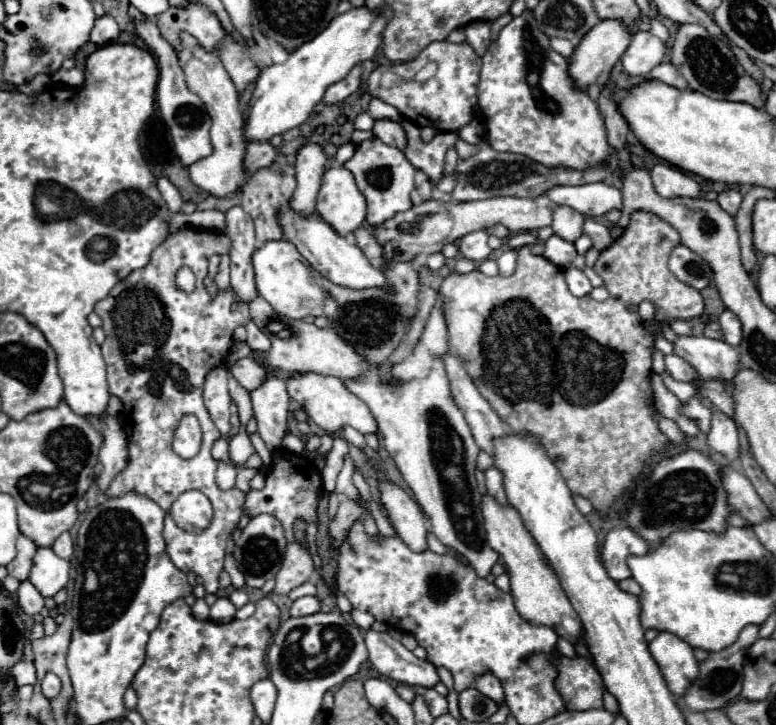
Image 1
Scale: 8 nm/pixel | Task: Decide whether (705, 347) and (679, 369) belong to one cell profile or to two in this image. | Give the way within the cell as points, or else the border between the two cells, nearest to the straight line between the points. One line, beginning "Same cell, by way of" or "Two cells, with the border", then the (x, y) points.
Two cells, with the border (674, 353), (687, 360), (693, 366), (694, 371), (696, 371), (696, 377)

